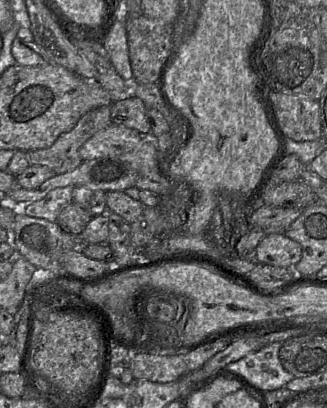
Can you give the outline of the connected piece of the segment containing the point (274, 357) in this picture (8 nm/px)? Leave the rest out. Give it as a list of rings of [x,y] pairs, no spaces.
[[[281,342],[268,344],[256,352],[229,363],[222,370],[241,376],[249,384],[263,391],[282,388],[295,377],[280,363],[278,353],[281,346]]]

